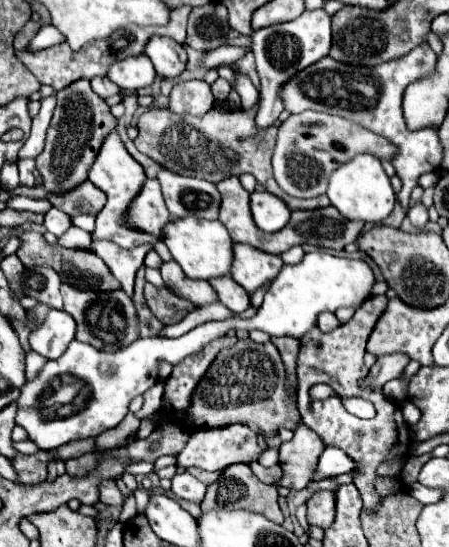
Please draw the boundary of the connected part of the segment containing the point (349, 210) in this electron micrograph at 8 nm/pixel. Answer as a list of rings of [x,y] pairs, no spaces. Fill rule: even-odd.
[[[357,155],[345,165],[341,165],[329,177],[327,197],[331,205],[339,209],[339,213],[349,221],[363,221],[363,223],[381,223],[385,221],[393,207],[395,207],[395,193],[391,189],[389,177],[381,167],[381,161],[373,155]]]

